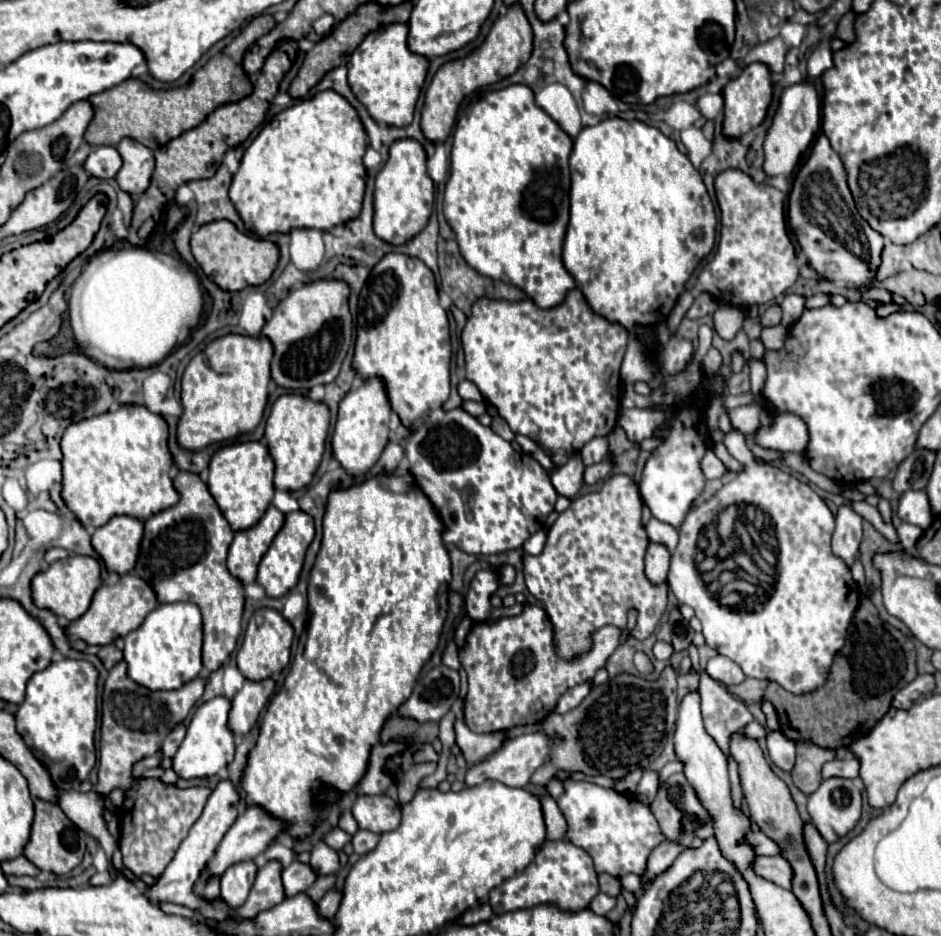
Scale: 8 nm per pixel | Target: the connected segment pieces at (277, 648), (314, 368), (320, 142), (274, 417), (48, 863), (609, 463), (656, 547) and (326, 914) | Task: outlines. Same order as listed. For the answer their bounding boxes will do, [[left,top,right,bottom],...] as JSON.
[[237,608,293,680],[261,280,355,390],[229,90,367,238],[267,394,331,490],[25,798,87,874],[585,460,613,484],[645,544,669,586],[317,888,343,918]]

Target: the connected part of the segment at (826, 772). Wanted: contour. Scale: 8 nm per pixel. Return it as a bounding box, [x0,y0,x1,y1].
[823,756,859,778]

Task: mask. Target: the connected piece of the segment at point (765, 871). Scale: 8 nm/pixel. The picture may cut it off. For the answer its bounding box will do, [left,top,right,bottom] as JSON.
[755,856,793,888]

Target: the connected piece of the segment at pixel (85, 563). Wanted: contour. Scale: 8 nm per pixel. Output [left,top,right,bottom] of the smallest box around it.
[31,556,101,622]

